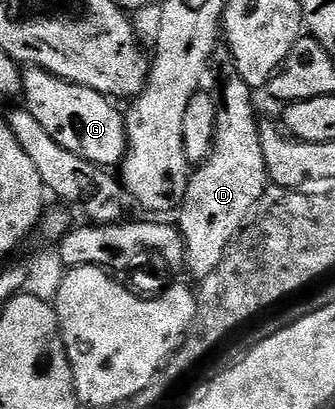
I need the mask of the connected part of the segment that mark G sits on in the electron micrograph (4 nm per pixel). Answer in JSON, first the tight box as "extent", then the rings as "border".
{"extent":[21,67,129,170],"border":[[[26,67],[21,78],[24,108],[38,120],[43,130],[47,130],[47,134],[51,134],[51,138],[55,138],[55,142],[59,142],[59,146],[63,146],[63,150],[71,150],[71,154],[101,170],[113,170],[109,168],[116,164],[118,167],[124,161],[129,145],[125,117],[110,97],[87,86],[52,76],[42,68]]]}

